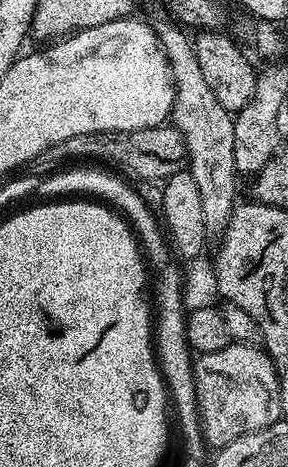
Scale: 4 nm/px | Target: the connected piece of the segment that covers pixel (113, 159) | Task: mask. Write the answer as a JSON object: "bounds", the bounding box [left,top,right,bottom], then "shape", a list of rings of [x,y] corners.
{"bounds":[32,124,187,182],"shape":[[[170,124],[132,131],[80,134],[42,151],[32,162],[32,168],[37,175],[45,176],[71,162],[95,162],[110,167],[126,179],[130,176],[148,176],[162,182],[187,163],[186,143],[178,129]]]}

